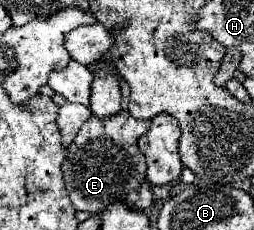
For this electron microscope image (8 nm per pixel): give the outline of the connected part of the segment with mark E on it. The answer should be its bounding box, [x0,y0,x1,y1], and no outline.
[63,111,149,213]

